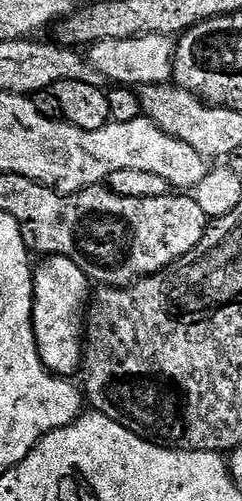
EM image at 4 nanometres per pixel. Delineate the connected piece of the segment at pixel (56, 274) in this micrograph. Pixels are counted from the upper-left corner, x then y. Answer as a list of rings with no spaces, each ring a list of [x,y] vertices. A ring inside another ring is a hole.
[[[50,255],[39,260],[41,263],[37,262],[35,264],[32,273],[32,324],[34,325],[34,337],[36,338],[36,344],[38,345],[38,357],[42,357],[42,365],[46,365],[46,369],[54,375],[62,375],[65,377],[72,377],[81,370],[82,360],[84,358],[84,333],[86,330],[86,308],[90,302],[90,290],[88,291],[88,286],[90,286],[90,280],[87,275],[85,275],[82,268],[78,265],[74,265],[74,261],[70,261],[66,257],[61,255]]]

